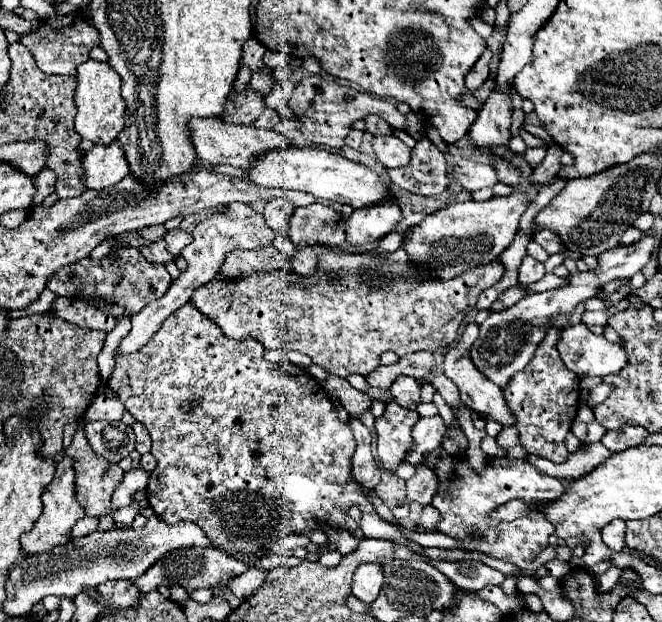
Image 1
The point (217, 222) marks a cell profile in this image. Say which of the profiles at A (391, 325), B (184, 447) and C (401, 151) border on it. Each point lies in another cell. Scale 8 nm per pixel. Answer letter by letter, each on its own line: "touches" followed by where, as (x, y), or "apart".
A: touches (199, 288)
B: touches (154, 333)
C: apart

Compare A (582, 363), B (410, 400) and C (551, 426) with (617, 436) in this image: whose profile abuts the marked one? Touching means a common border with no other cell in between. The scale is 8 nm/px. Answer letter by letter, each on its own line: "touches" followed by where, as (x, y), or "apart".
A: apart
B: apart
C: apart

